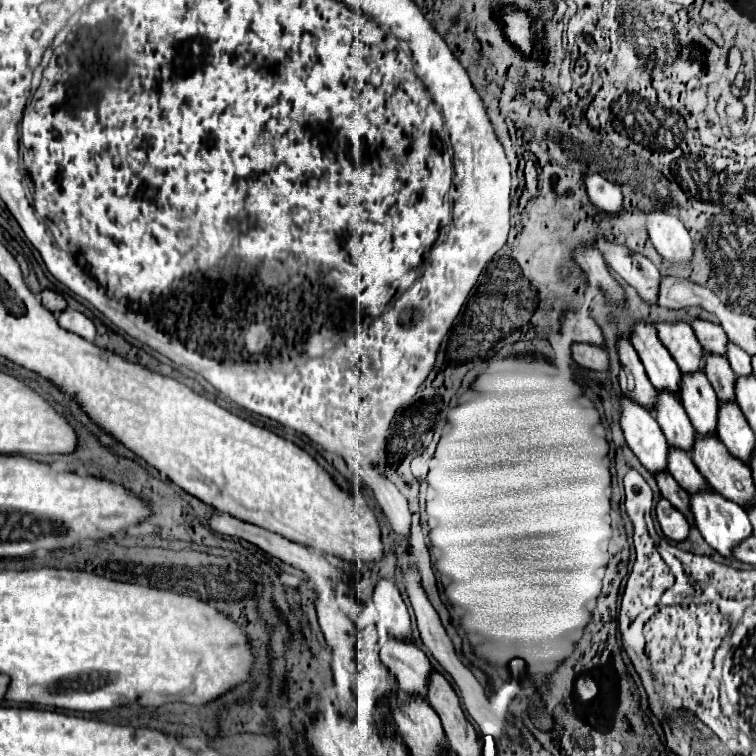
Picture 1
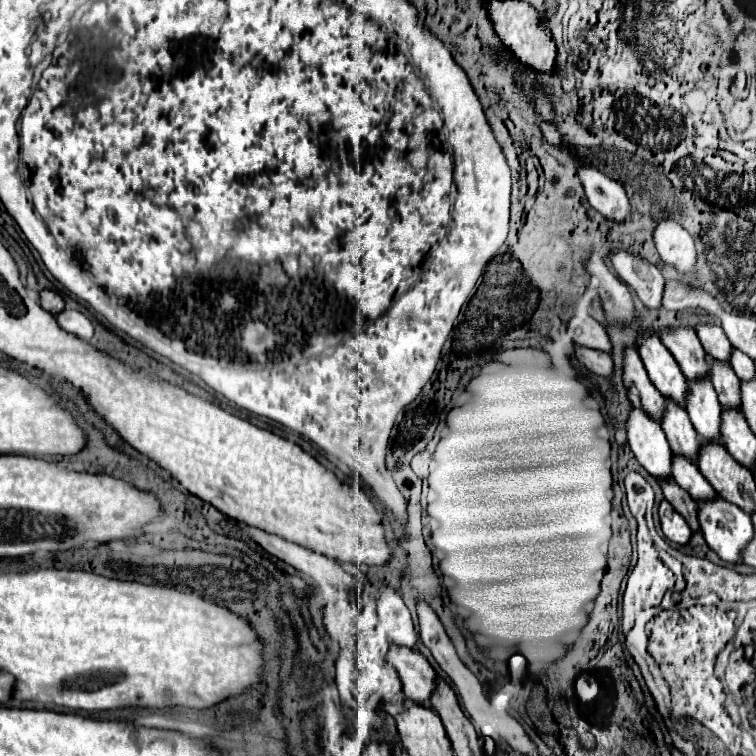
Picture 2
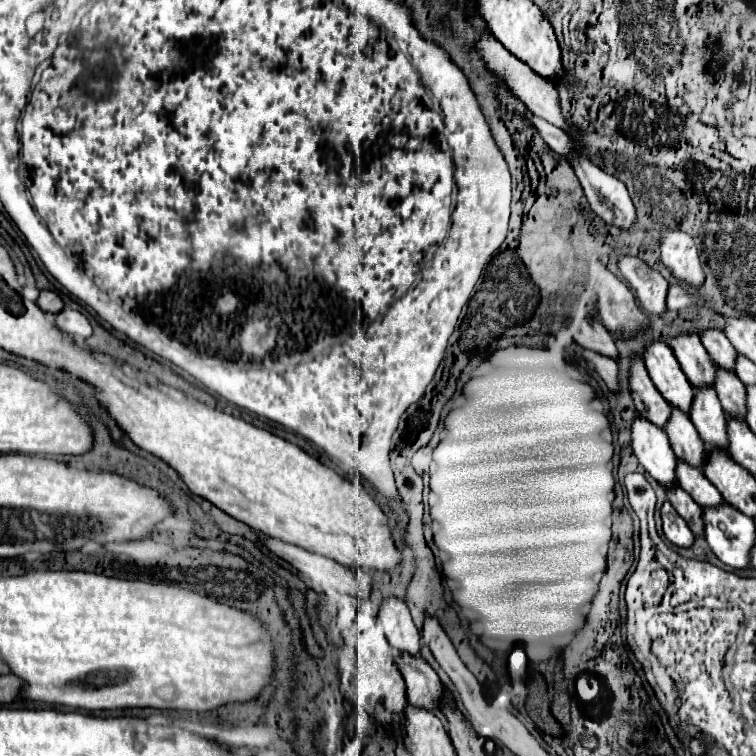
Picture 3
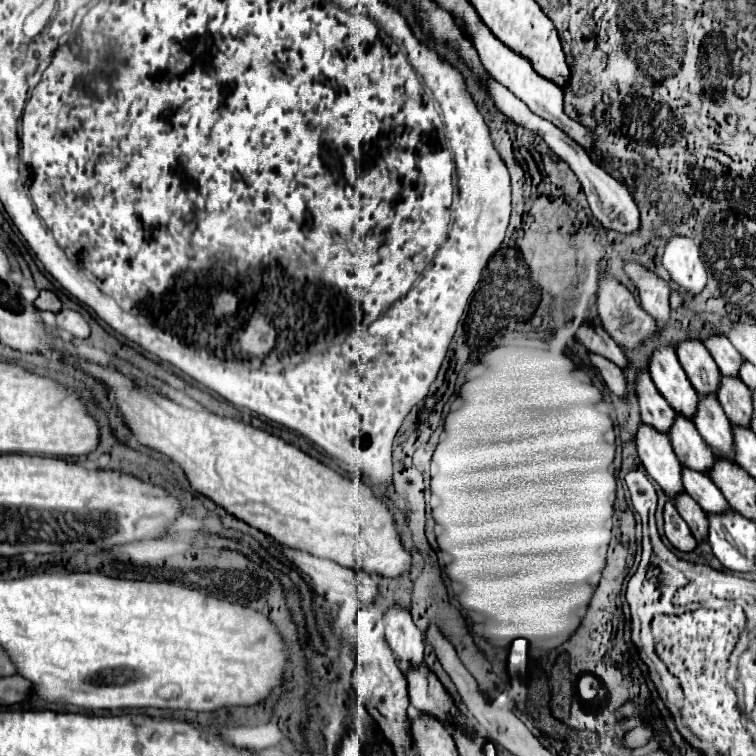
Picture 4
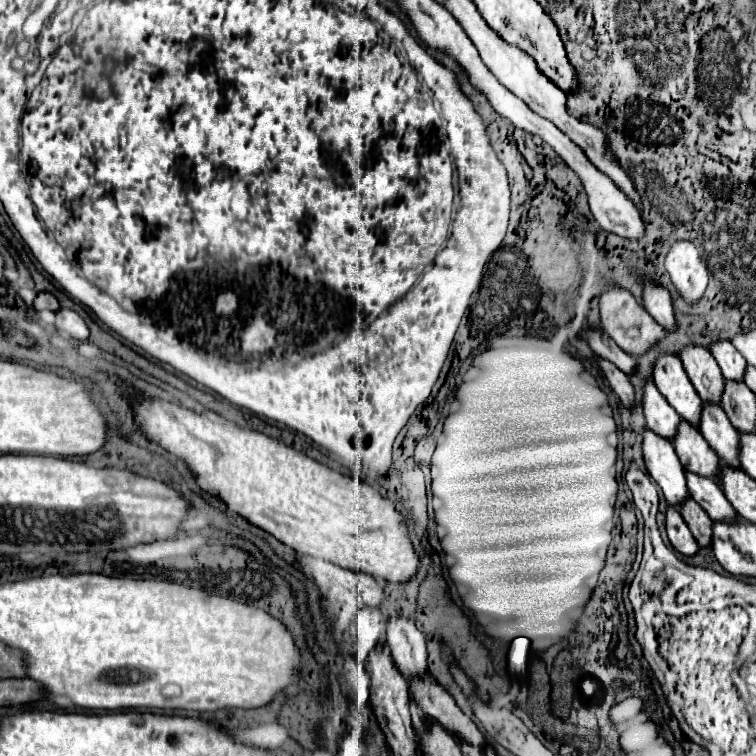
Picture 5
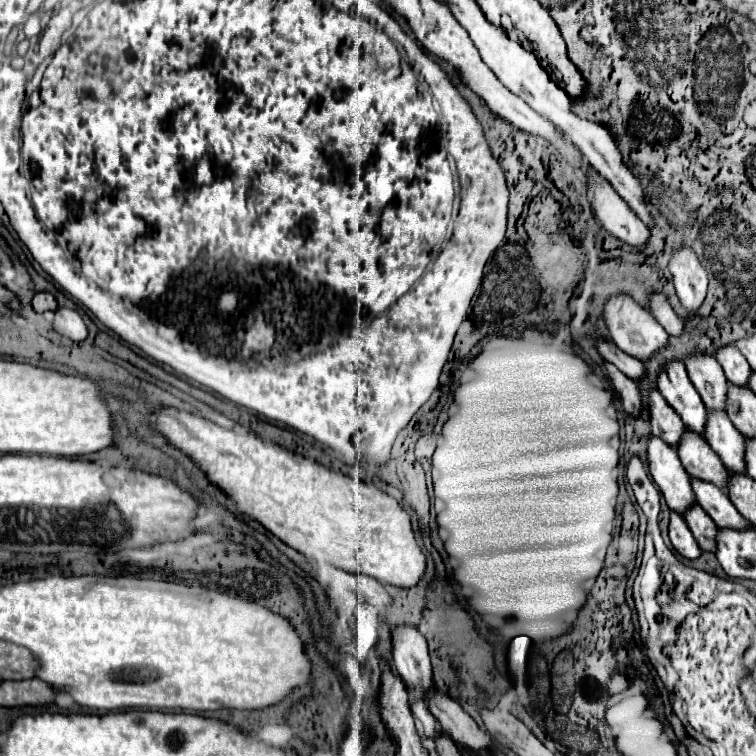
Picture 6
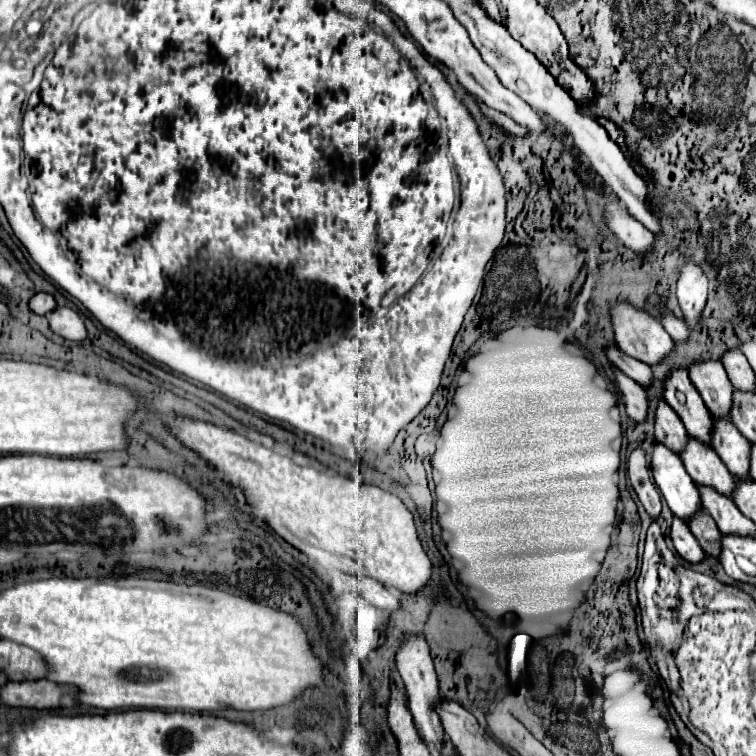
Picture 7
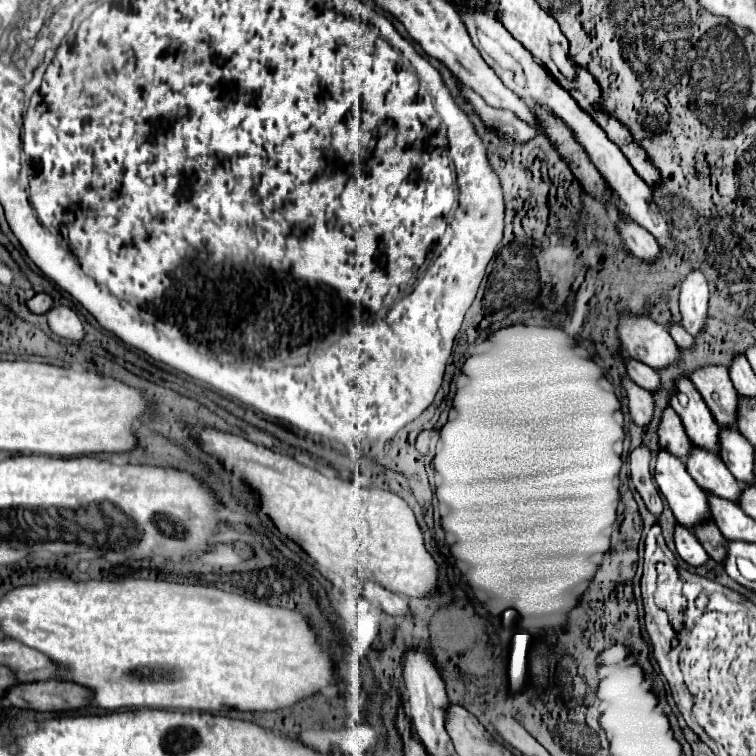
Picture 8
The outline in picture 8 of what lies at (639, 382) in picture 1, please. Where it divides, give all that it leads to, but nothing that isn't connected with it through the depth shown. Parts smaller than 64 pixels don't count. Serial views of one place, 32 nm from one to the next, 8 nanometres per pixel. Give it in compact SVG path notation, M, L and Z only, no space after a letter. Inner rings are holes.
M666 408L662 412L658 436L660 436L660 446L666 452L670 452L672 456L676 456L680 460L686 460L688 452L692 450L692 444L690 444L690 438L682 426L680 416L672 408Z

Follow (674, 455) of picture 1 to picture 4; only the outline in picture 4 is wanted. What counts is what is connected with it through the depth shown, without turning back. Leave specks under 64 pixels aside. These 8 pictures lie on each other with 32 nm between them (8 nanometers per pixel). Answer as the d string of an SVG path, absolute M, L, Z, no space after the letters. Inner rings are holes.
M682 468L682 476L684 476L684 488L686 492L704 508L704 512L708 514L724 514L730 508L730 504L726 502L724 494L720 492L720 488L704 474L700 472L692 472L690 468Z

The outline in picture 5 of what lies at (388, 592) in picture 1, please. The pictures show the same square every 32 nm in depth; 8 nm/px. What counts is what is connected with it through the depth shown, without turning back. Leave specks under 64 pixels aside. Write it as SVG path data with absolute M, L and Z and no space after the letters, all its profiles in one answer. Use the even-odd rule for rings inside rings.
M408 618L388 620L388 646L400 674L410 682L422 674L428 674L426 638Z

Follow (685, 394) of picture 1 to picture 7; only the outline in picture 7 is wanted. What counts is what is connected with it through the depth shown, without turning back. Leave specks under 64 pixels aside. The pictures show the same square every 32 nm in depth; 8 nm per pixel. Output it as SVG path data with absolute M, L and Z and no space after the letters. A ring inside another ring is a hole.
M716 420L716 432L712 434L712 448L718 452L722 462L730 468L734 478L746 480L750 466L750 448L752 444L730 424L728 420Z

